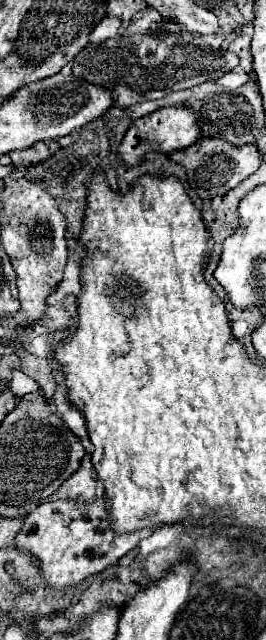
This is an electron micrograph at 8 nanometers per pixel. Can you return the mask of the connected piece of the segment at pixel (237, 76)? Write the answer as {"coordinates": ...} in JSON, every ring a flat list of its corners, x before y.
{"coordinates":[[237,66,237,68,233,68,231,72,227,72,225,76,217,78,217,80,215,80,215,84,219,84,219,86,225,86,227,90,235,90,235,88,243,86,247,80,249,80,249,76,245,74,245,70,243,70,241,66]]}

